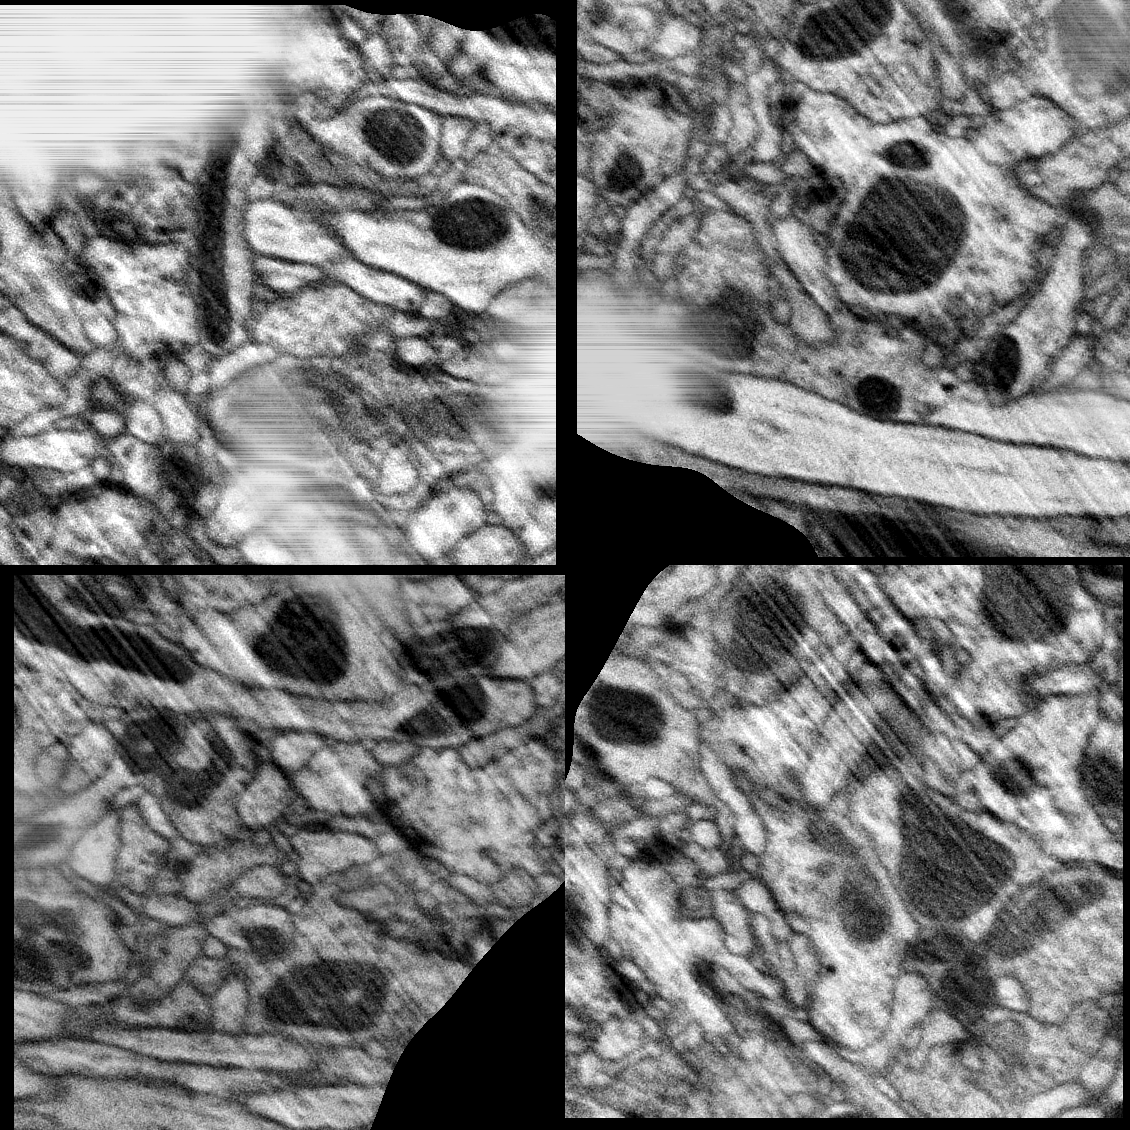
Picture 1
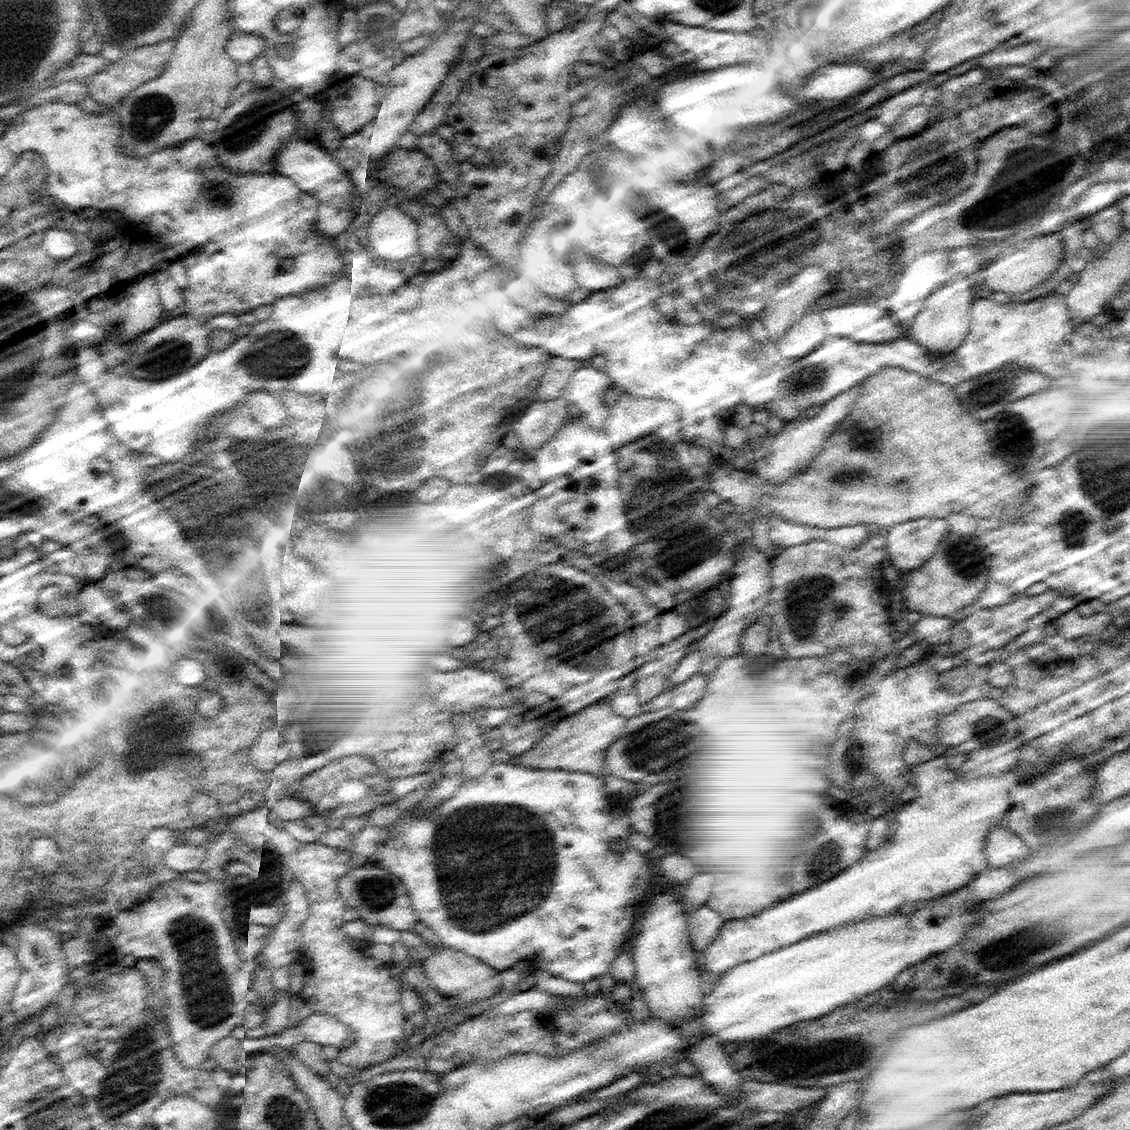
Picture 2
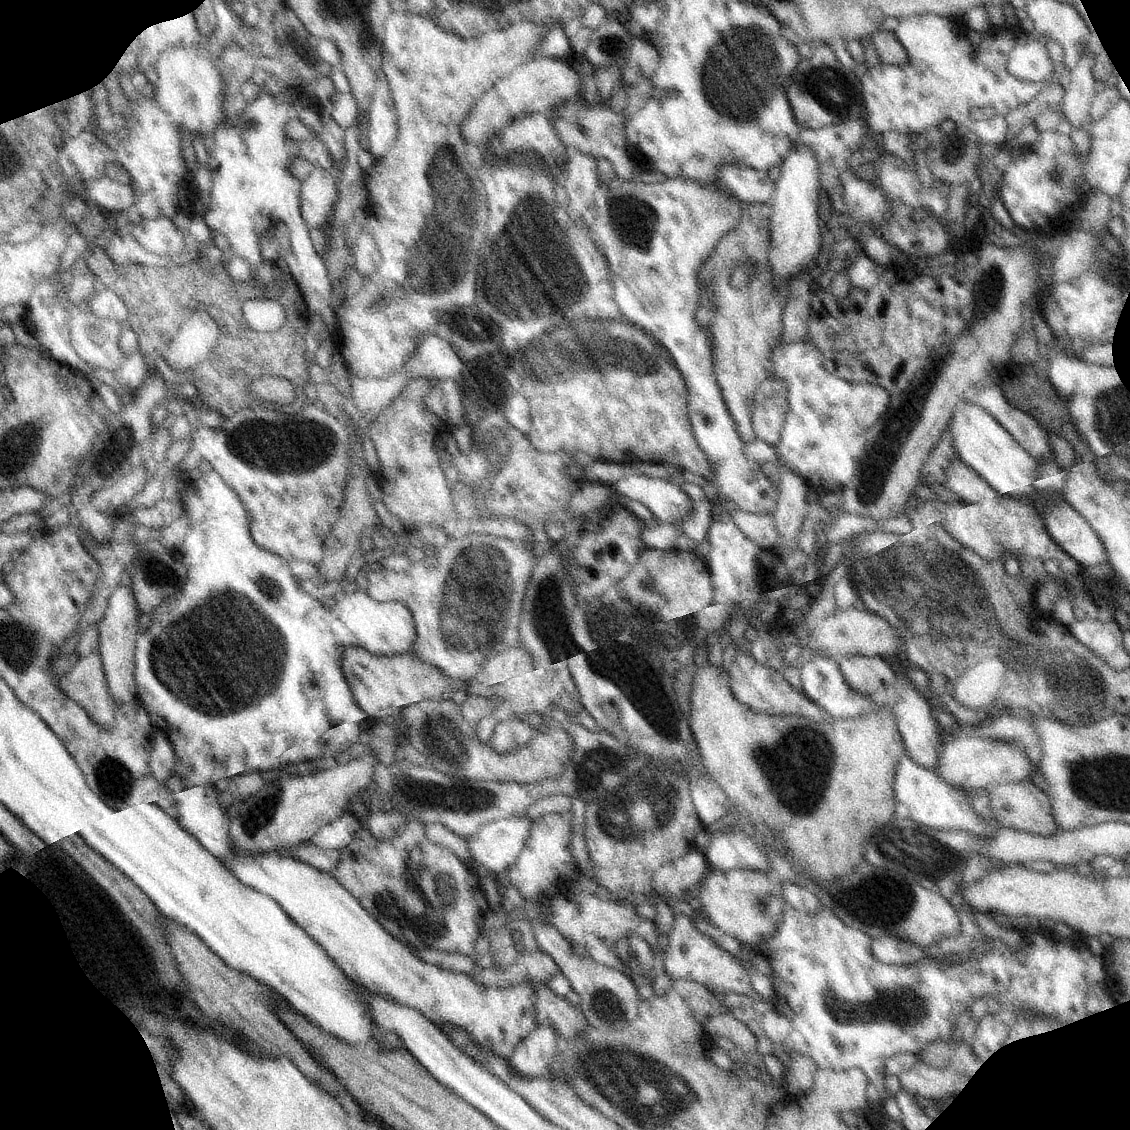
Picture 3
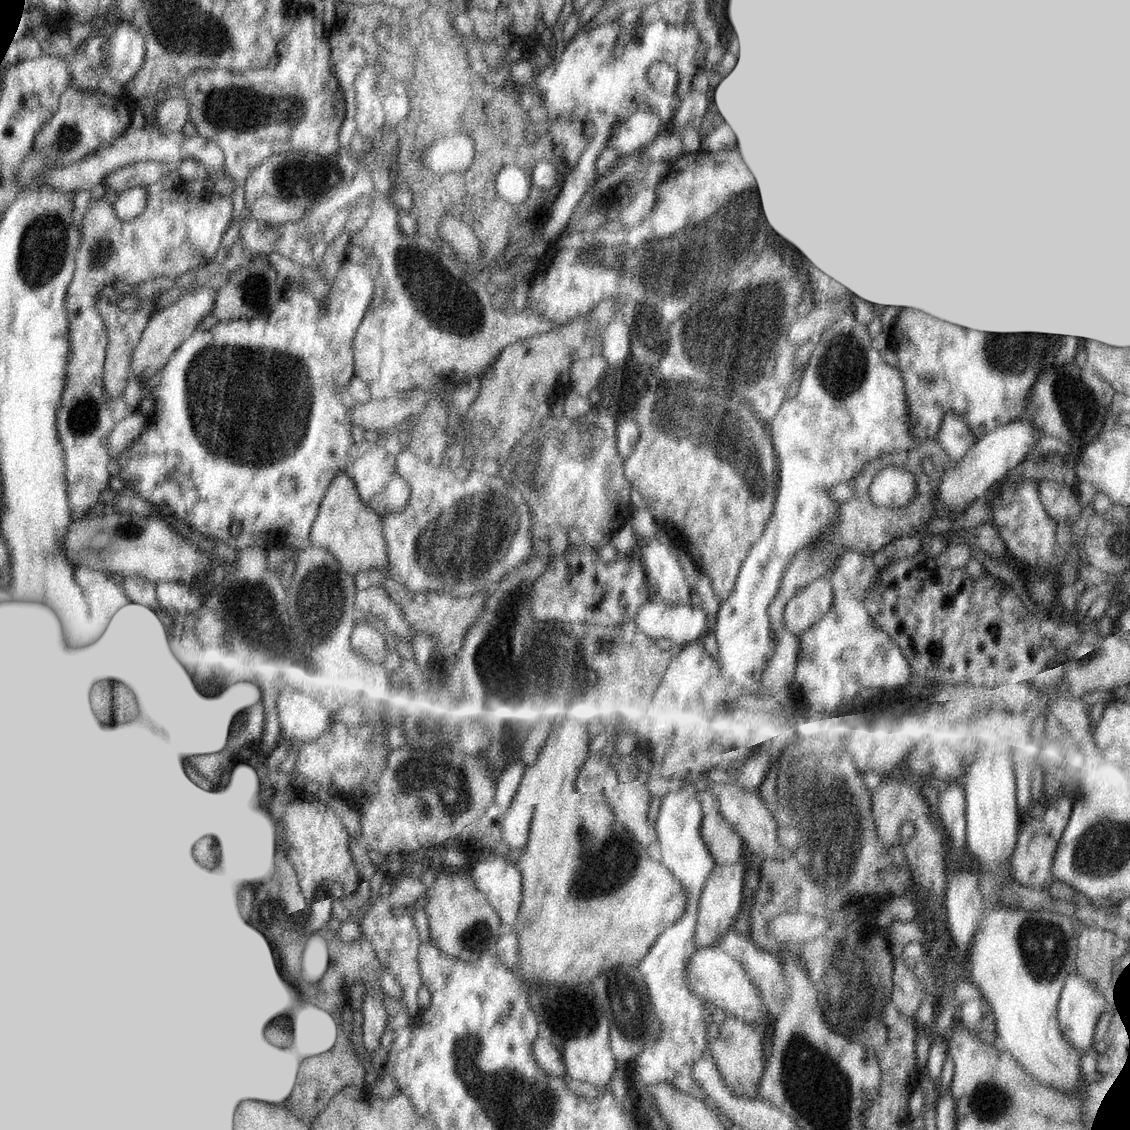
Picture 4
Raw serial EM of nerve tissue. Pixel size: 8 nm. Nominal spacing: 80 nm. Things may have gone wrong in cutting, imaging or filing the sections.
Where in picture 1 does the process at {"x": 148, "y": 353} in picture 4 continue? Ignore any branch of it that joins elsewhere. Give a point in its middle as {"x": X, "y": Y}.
{"x": 798, "y": 246}

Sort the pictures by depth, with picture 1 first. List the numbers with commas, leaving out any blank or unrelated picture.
1, 3, 4, 2

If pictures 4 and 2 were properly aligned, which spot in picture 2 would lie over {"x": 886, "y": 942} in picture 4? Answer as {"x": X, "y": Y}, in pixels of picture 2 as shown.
{"x": 867, "y": 154}

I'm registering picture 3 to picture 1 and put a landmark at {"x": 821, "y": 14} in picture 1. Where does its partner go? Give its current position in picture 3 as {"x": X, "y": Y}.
{"x": 265, "y": 422}

